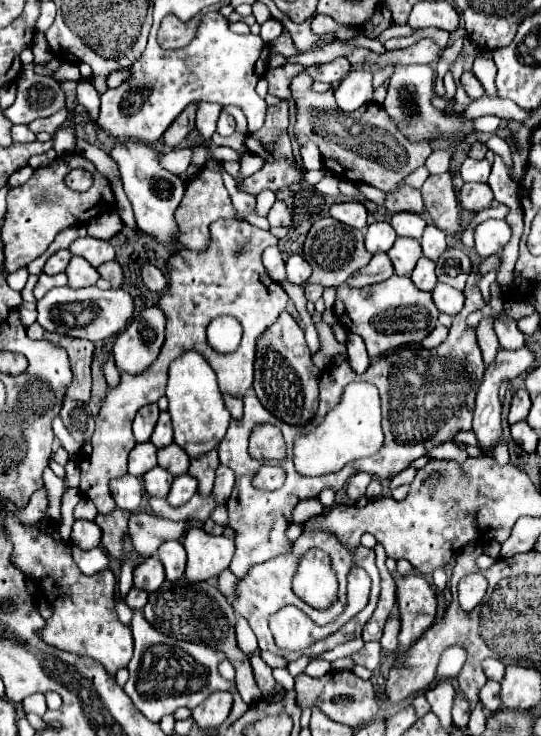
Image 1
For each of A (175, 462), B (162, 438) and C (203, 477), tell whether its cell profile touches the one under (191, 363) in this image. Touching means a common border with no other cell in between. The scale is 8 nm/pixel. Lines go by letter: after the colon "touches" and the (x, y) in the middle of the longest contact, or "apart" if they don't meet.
A: touches (183, 448)
B: touches (172, 425)
C: touches (204, 453)

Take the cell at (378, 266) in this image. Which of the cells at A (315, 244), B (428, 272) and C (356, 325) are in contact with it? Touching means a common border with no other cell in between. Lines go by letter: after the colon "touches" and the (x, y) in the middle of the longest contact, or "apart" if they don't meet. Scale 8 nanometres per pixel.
A: touches (361, 268)
B: apart
C: touches (384, 279)

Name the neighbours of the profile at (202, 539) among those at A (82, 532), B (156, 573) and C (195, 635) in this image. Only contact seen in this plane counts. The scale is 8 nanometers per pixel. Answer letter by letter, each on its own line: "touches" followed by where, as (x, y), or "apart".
A: apart
B: apart
C: touches (199, 580)

